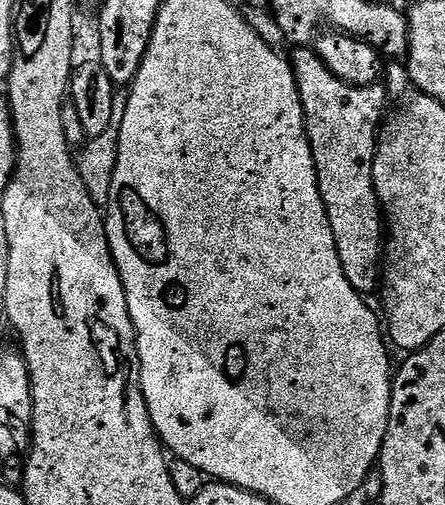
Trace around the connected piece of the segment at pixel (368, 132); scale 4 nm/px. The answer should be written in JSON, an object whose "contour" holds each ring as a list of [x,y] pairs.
{"contour":[[[298,47],[293,52],[294,78],[302,100],[306,134],[316,163],[320,195],[328,211],[328,223],[332,223],[332,235],[336,239],[340,267],[355,291],[363,295],[373,293],[379,288],[380,270],[384,264],[384,214],[378,204],[374,186],[374,150],[378,148],[377,136],[388,109],[388,89],[382,83],[368,87],[352,87],[336,79],[336,75],[328,71],[328,67],[319,59],[313,48]]]}

